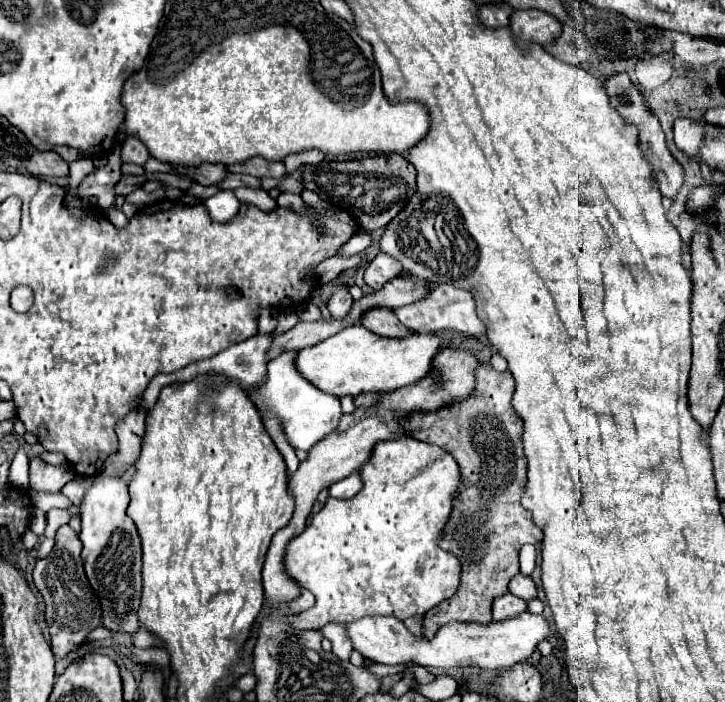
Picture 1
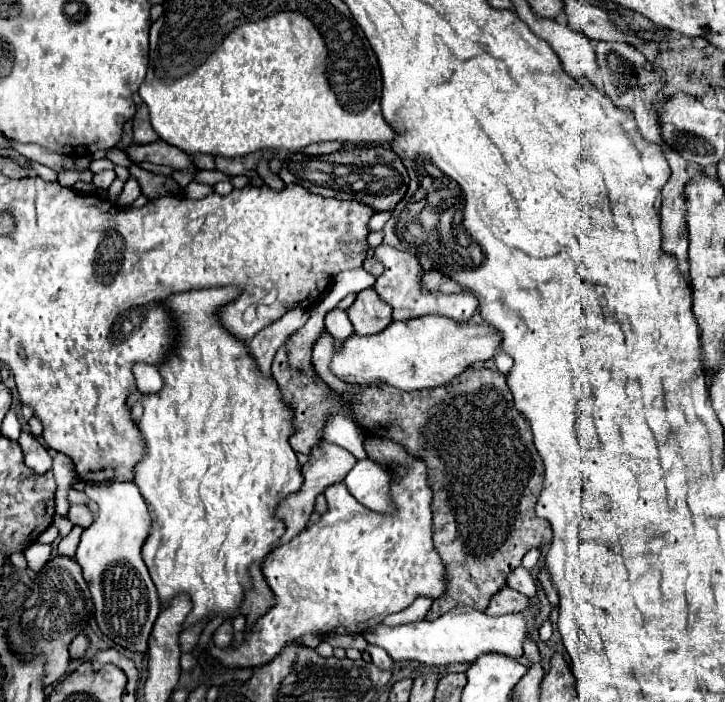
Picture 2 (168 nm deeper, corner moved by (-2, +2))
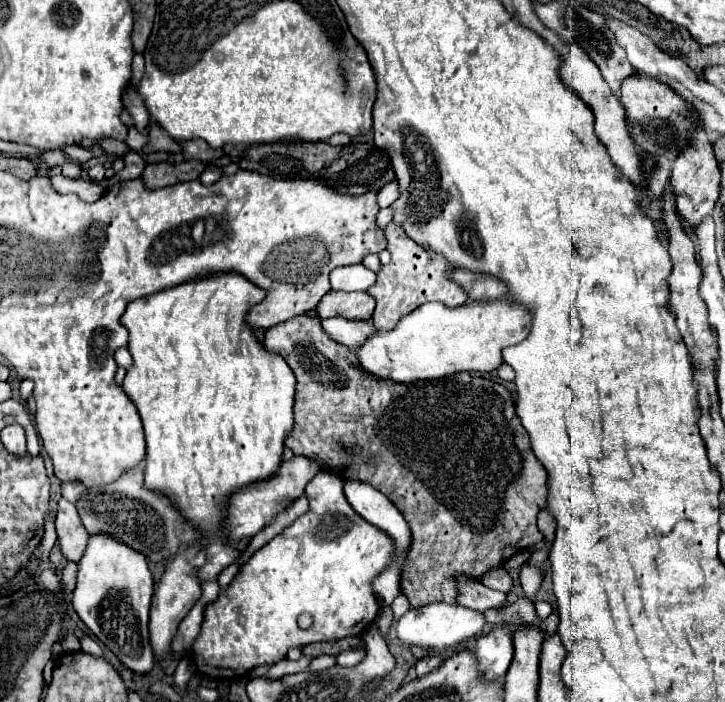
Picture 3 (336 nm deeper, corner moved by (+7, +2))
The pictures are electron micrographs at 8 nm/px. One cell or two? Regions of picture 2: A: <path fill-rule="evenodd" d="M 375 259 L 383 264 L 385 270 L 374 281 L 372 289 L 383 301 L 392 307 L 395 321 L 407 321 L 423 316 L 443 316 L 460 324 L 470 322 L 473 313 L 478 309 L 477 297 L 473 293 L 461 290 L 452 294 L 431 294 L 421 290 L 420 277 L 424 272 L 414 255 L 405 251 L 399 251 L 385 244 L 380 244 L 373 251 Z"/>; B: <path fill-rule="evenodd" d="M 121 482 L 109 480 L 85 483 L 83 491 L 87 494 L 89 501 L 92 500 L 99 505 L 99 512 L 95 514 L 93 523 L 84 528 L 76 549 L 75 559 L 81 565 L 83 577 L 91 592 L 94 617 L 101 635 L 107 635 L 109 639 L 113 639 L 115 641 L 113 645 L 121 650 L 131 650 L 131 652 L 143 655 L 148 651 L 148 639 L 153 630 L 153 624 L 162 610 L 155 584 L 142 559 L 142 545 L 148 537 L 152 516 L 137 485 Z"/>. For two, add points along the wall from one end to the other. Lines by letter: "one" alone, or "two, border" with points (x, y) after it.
A: one
B: one

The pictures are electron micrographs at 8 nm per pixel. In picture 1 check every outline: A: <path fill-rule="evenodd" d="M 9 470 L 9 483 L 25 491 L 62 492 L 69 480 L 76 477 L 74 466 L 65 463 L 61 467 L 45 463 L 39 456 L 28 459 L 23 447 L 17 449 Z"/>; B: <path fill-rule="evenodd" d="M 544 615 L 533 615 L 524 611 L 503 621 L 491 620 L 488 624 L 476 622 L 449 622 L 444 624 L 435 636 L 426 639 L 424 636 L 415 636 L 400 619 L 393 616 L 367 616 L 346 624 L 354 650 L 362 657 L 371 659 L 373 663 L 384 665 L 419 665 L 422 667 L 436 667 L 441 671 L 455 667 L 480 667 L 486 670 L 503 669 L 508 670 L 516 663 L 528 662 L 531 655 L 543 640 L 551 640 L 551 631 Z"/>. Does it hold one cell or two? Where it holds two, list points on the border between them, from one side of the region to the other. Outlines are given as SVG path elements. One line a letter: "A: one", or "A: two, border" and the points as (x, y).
A: two, border (30, 460), (28, 462), (28, 485), (30, 489)
B: one

